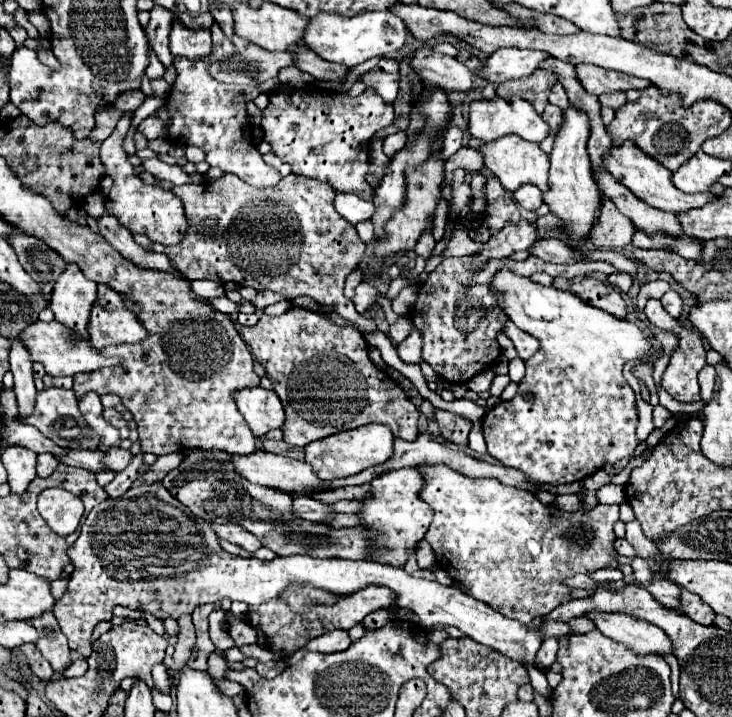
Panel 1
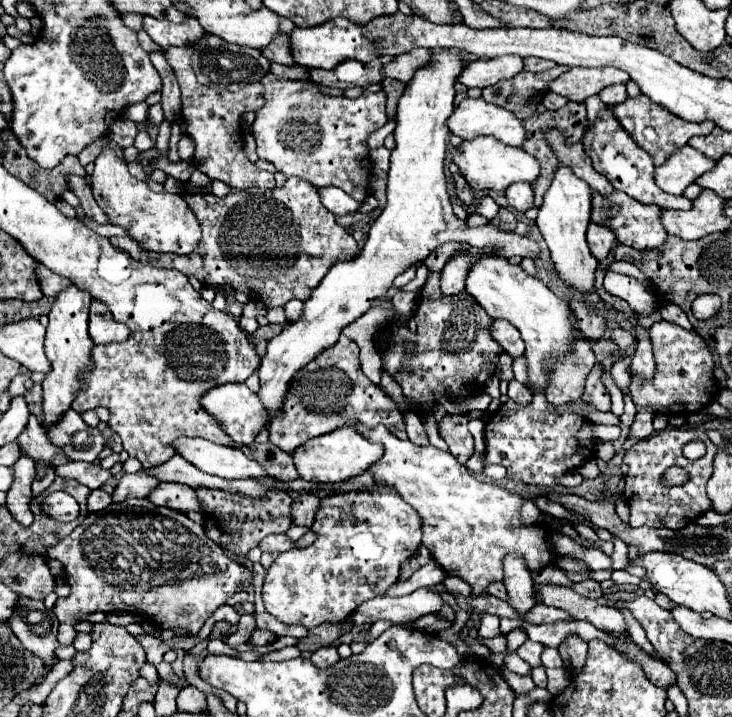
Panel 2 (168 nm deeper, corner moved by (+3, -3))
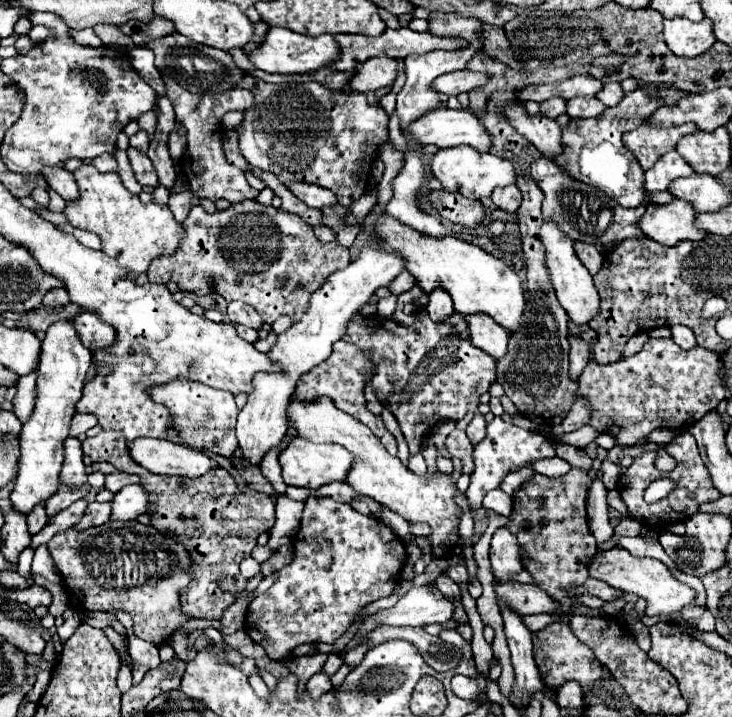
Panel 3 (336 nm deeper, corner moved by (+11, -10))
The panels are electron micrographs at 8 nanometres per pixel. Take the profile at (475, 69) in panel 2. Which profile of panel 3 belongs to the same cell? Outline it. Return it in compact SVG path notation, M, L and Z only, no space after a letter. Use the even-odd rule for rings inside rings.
M455 71L455 73L445 73L437 77L437 91L445 95L459 95L459 93L469 93L477 87L483 87L489 81L487 73L475 73L475 71Z

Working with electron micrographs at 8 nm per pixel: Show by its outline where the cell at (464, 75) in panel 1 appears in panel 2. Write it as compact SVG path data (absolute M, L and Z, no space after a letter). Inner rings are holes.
M413 48L411 52L395 56L393 64L385 66L385 76L395 78L399 82L409 82L413 72L423 64L427 64L429 58L431 58L431 52L427 48Z

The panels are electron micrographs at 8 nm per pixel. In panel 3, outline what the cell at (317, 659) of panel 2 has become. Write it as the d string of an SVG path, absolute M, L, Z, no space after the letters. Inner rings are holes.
M323 671L315 673L309 681L307 681L307 689L311 691L311 695L323 695L325 691L329 691L333 685L331 685L331 677Z

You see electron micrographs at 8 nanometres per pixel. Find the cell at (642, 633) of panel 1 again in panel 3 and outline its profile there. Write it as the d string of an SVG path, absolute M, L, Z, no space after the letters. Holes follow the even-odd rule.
M519 581L505 583L505 587L495 587L497 595L505 595L521 615L535 615L535 613L555 613L561 603L549 599L549 595L537 585L523 585Z

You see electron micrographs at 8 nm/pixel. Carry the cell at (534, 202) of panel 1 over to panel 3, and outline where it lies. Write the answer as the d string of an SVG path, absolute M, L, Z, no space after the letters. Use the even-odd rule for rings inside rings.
M509 185L509 187L503 187L503 189L499 187L497 191L493 191L491 199L499 209L503 209L507 213L515 213L521 205L521 193L515 185Z

